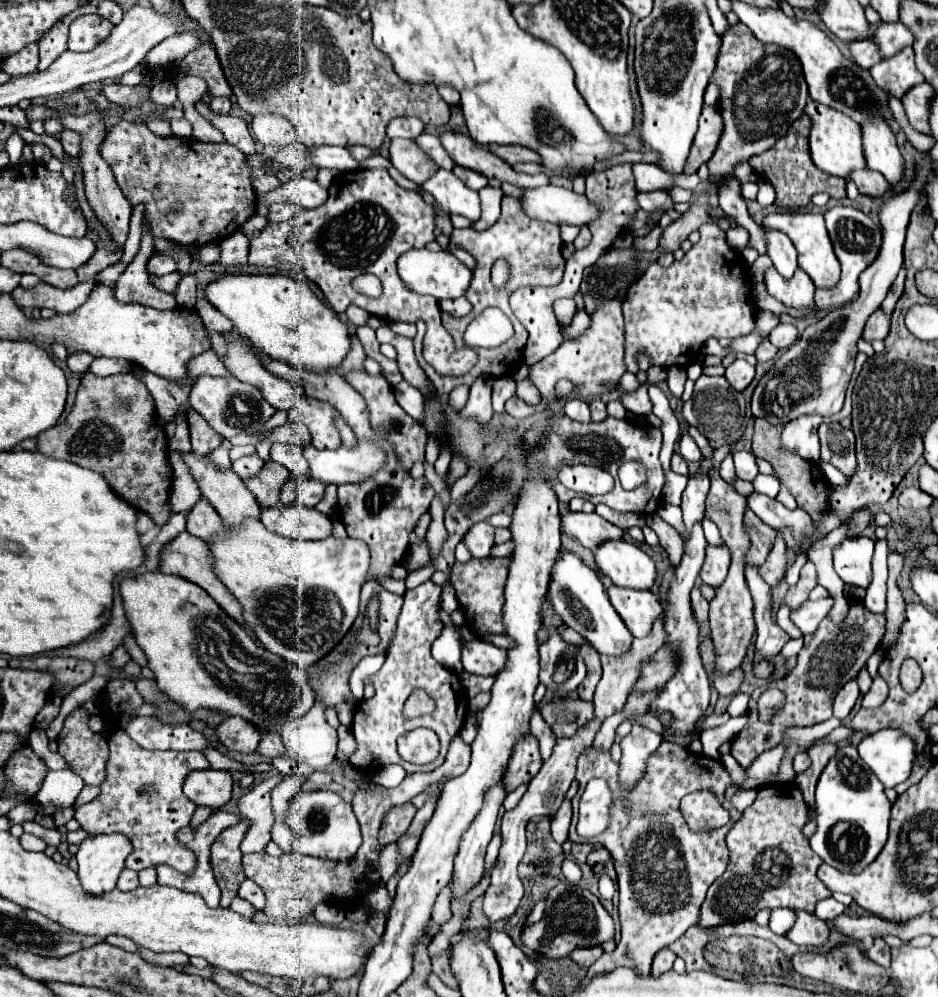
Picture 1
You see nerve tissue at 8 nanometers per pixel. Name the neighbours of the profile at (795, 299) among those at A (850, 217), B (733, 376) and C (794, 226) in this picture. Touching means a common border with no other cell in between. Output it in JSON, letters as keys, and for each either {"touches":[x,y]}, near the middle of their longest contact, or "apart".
{"A":{"touches":[813,298]},"B":"apart","C":{"touches":[808,276]}}

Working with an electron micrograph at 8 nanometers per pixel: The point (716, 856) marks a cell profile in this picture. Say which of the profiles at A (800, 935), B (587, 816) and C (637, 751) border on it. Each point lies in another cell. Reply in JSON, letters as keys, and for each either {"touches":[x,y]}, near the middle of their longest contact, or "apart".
{"A":"apart","B":{"touches":[609,808]},"C":{"touches":[641,777]}}

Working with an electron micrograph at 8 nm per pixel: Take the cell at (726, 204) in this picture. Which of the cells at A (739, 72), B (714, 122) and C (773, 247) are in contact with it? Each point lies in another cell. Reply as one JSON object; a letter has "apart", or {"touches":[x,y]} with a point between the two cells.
{"A":{"touches":[720,179]},"B":"apart","C":{"touches":[765,240]}}

